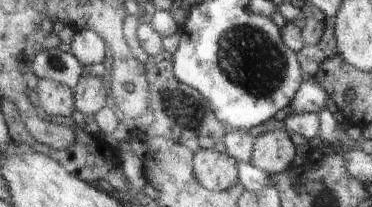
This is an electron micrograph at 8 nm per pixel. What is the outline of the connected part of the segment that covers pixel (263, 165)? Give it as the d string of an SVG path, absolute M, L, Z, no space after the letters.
M274 129L255 137L250 163L269 175L283 173L294 160L294 144L282 130Z

